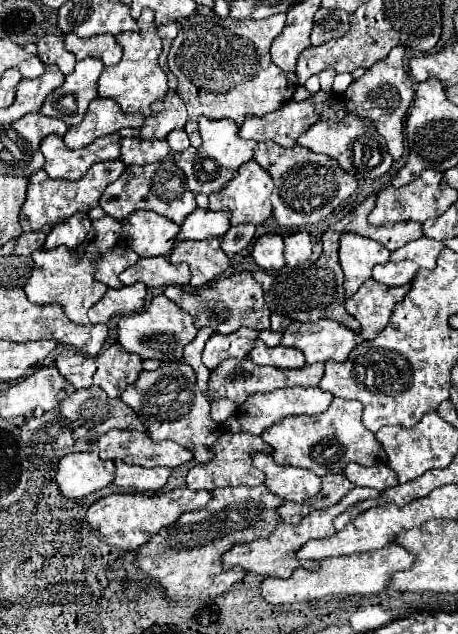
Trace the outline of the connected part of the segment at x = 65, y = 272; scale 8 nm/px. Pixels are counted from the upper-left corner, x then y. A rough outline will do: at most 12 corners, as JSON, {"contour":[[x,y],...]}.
{"contour":[[92,221],[80,247],[34,251],[24,287],[72,323],[108,291],[94,279],[118,245],[120,221]]}

